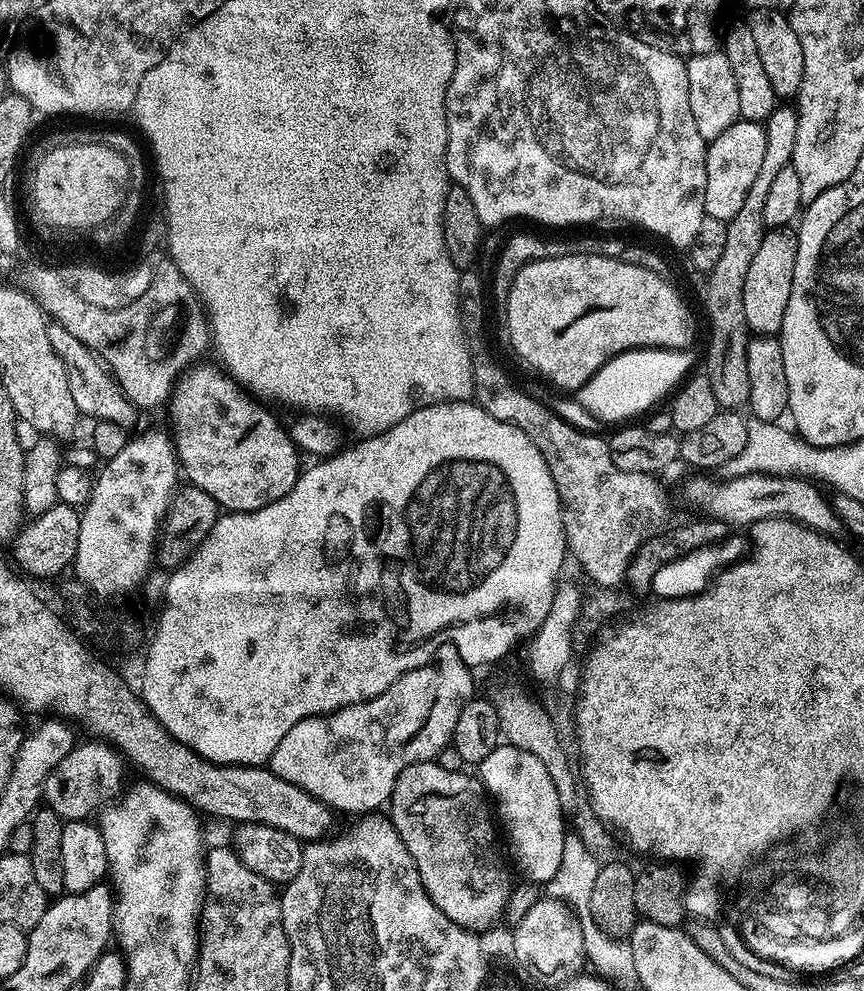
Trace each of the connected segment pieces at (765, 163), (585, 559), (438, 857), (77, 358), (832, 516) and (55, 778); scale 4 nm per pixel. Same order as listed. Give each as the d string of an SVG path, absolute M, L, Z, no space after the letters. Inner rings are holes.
M777 106L770 118L763 121L763 126L766 130L766 155L762 158L762 166L742 201L742 210L727 221L726 247L722 249L722 258L718 258L714 270L706 273L705 280L708 281L704 284L704 308L708 311L708 324L712 327L706 374L710 378L710 386L714 386L716 403L724 410L743 409L750 398L750 374L746 371L746 346L750 333L746 326L746 310L742 310L742 286L746 282L746 270L750 270L750 261L766 231L762 214L762 209L766 207L766 194L782 166L792 162L794 138L798 134L795 107Z
M468 270L460 278L460 314L464 334L472 349L474 374L474 400L494 418L514 425L546 458L550 478L558 490L560 506L564 513L564 543L567 551L583 568L587 579L602 588L618 588L625 583L624 575L633 554L649 536L665 527L668 504L655 475L627 473L614 466L610 458L608 441L603 435L581 431L567 424L562 417L549 411L548 405L524 392L494 361L484 349L480 337L480 319L484 316L486 284L480 281L476 270Z
M431 760L406 766L392 791L390 819L410 858L414 858L414 866L422 878L422 886L426 894L430 894L434 906L438 906L438 910L442 910L442 914L446 914L446 918L450 918L450 922L454 922L459 928L484 934L499 916L501 919L507 913L514 879L508 873L508 868L500 857L500 848L496 845L497 825L494 823L494 808L490 797L479 779L468 772L471 771L442 770L442 766Z
M58 323L49 325L47 333L50 344L67 366L67 376L70 382L70 392L75 405L83 417L93 421L115 422L123 428L133 429L140 415L139 409L125 396L125 392L112 375L105 361L80 338L66 330Z
M749 472L736 474L733 480L724 480L719 484L711 480L711 475L696 474L693 480L684 484L684 496L697 508L697 513L705 517L721 520L723 524L735 526L745 524L751 526L760 520L771 516L786 516L799 520L808 528L833 538L839 537L842 532L840 516L832 508L831 499L819 492L811 479L799 476L765 476L763 472Z
M92 738L89 741L89 744L77 743L72 752L66 754L66 758L62 758L62 762L58 762L58 766L54 766L54 770L50 770L50 774L44 780L43 803L52 808L54 814L61 816L65 822L88 820L91 812L99 813L121 791L120 783L124 780L126 764L120 753L115 751L111 744L105 744L99 739Z

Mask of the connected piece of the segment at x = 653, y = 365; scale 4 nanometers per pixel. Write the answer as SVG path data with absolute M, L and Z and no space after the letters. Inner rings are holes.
M641 348L632 349L614 357L606 363L581 387L576 394L576 400L586 412L601 423L629 421L642 412L647 413L658 400L665 398L689 375L694 364L691 349Z

